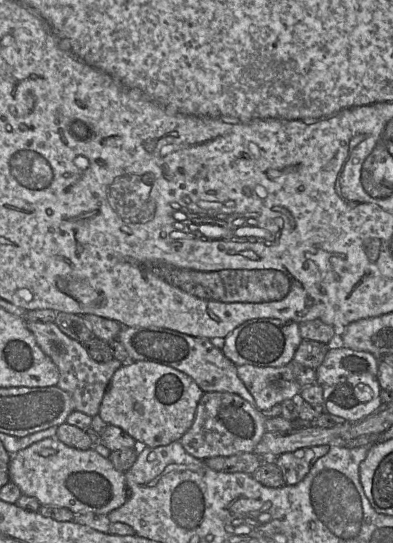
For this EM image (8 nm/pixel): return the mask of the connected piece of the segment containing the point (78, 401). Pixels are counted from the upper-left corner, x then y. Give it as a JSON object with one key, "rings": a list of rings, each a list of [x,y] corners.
{"rings":[[[27,321],[26,325],[34,335],[40,349],[57,366],[59,371],[57,386],[72,397],[74,409],[90,417],[96,416],[114,372],[123,364],[114,358],[105,363],[93,360],[83,344],[69,338],[55,323]]]}

